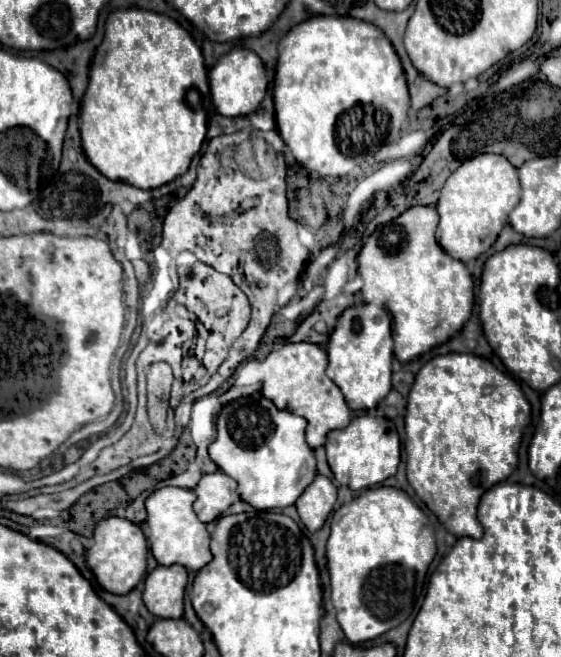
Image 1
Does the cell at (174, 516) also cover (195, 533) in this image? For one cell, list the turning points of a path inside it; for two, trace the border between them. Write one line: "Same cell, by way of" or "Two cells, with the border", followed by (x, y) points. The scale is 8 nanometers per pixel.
Same cell, by way of (182, 524)

